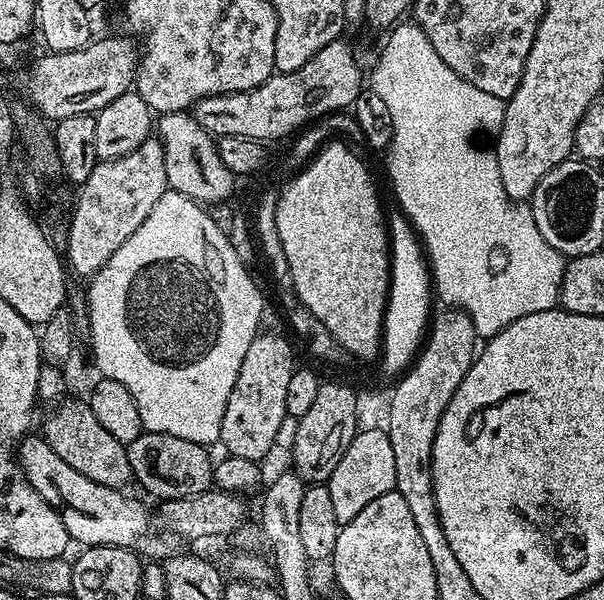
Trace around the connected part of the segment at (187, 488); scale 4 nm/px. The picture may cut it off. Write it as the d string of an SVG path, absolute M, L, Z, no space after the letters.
M141 432L133 443L128 443L127 449L136 485L139 484L147 493L154 494L157 500L199 496L213 486L214 459L209 459L210 451L198 442L170 434Z

